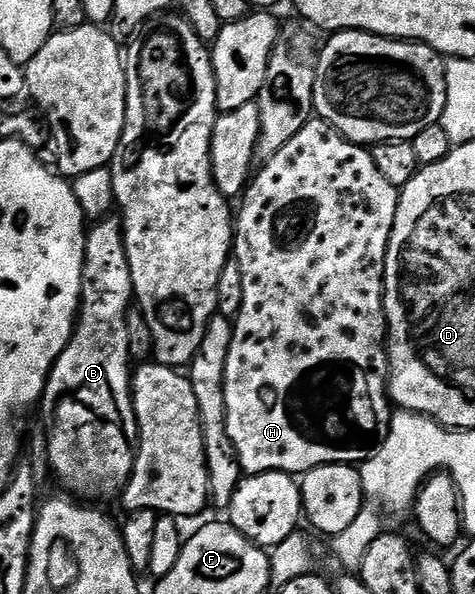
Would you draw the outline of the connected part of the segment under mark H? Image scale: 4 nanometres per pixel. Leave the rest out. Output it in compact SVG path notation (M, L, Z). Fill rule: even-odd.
M320 117L309 120L275 157L264 160L261 172L252 176L245 189L241 212L235 215L235 261L243 273L243 305L233 320L231 353L227 353L225 396L227 397L227 433L233 442L237 460L245 475L268 471L286 471L300 477L328 463L360 465L381 446L389 432L391 400L387 390L389 353L385 322L385 258L397 212L399 189L379 173L372 154L362 144L340 135Z

